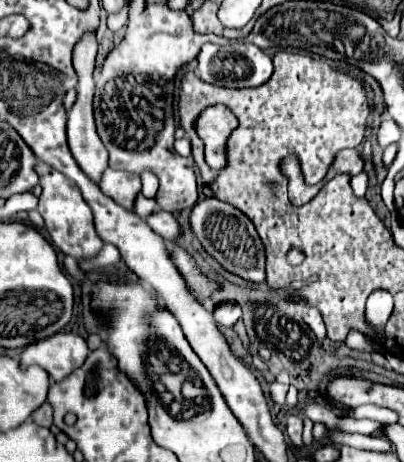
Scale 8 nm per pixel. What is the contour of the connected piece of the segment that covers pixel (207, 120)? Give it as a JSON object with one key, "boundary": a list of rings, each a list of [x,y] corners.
{"boundary":[[[224,105],[204,109],[196,121],[196,131],[206,145],[206,163],[212,169],[226,167],[226,141],[238,127],[238,119]]]}

